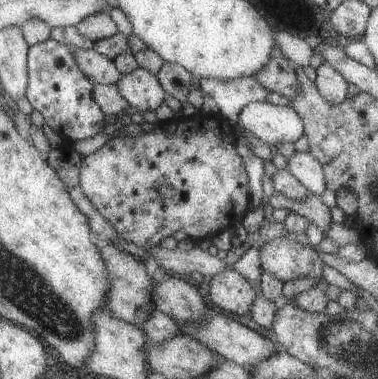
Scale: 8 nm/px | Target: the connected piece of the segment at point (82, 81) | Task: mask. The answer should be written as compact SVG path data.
M48 38L27 48L27 87L24 96L34 111L39 112L47 124L63 140L80 140L96 136L104 128L104 114L91 95L94 86L74 62L68 45Z

